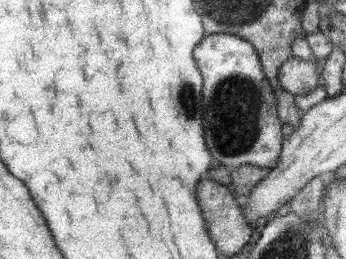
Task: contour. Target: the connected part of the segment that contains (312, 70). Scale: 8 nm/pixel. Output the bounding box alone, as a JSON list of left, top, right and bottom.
[277,57,319,95]

